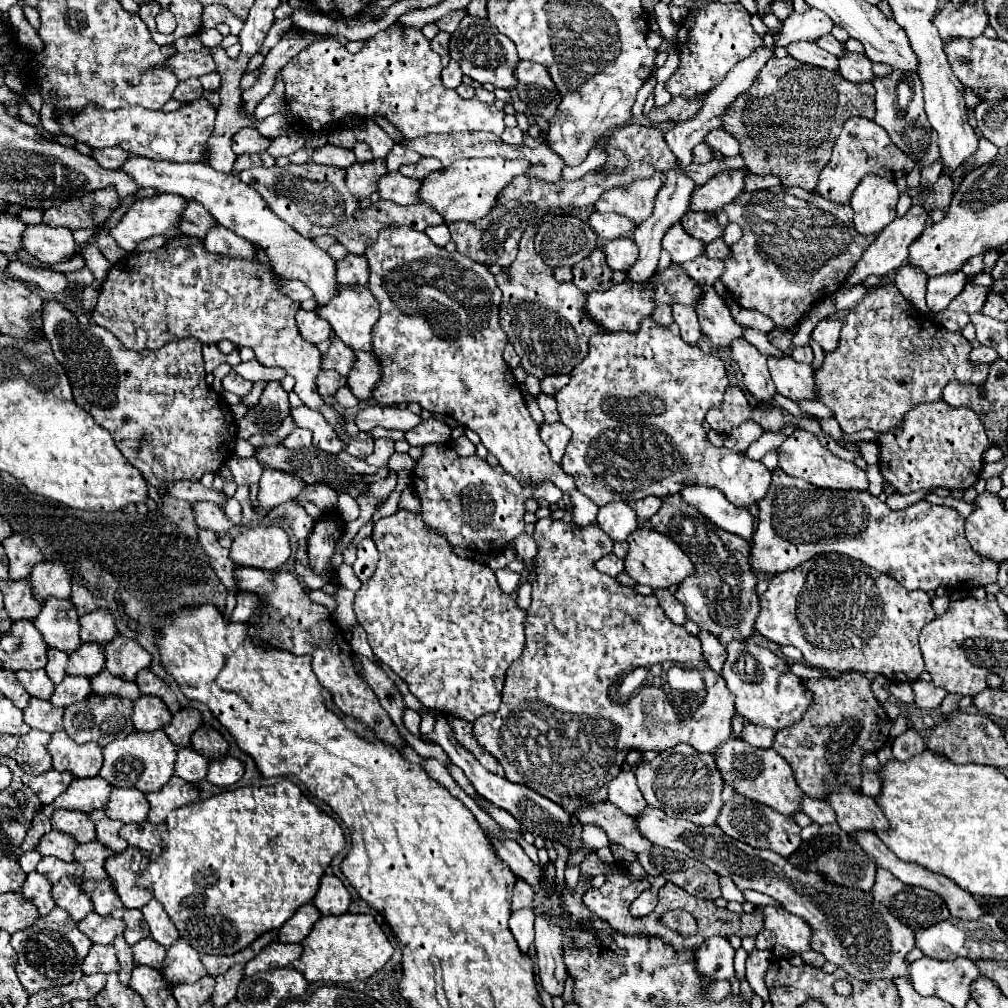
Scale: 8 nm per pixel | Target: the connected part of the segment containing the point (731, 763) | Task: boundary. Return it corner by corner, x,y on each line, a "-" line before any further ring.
727,739
725,745
719,745
715,751
715,763
721,771
723,783
733,787
733,791
741,797
749,797
751,801
769,805
771,809
783,813
783,815
793,815
799,811
799,801
801,801
801,789
795,783
793,769
789,763
775,751
775,749
753,749
753,745
741,741
741,739

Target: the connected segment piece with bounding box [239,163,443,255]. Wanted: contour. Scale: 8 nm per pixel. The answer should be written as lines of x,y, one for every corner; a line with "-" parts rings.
287,163
283,167
275,165
271,169
247,169
239,173
239,179
257,189
273,213
303,237
315,239
319,235
333,235
349,253
355,255
363,255
365,245
375,241
377,231
385,225
409,225
417,231
423,231
429,225
443,223
441,215
423,203
403,207
393,201
379,199
371,203
369,209
361,211
359,201
345,187
345,173
329,165

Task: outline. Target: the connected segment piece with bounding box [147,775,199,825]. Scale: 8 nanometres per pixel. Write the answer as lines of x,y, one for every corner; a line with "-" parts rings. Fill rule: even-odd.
173,775
171,781
165,785
165,789
161,789
157,793
149,793
147,795
147,801
151,805
151,811
149,811
149,819
147,821
151,825
159,825
159,823
165,821
165,817
173,809
197,803
199,801
199,787

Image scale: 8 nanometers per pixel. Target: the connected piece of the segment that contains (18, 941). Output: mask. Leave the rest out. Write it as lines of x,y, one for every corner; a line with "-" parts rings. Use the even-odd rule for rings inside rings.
59,907
49,915
39,917
33,927
11,935
11,945
19,955
17,975
29,993
39,989
51,989
55,985
69,985
83,977
81,965
91,949
91,941
77,929
77,923

